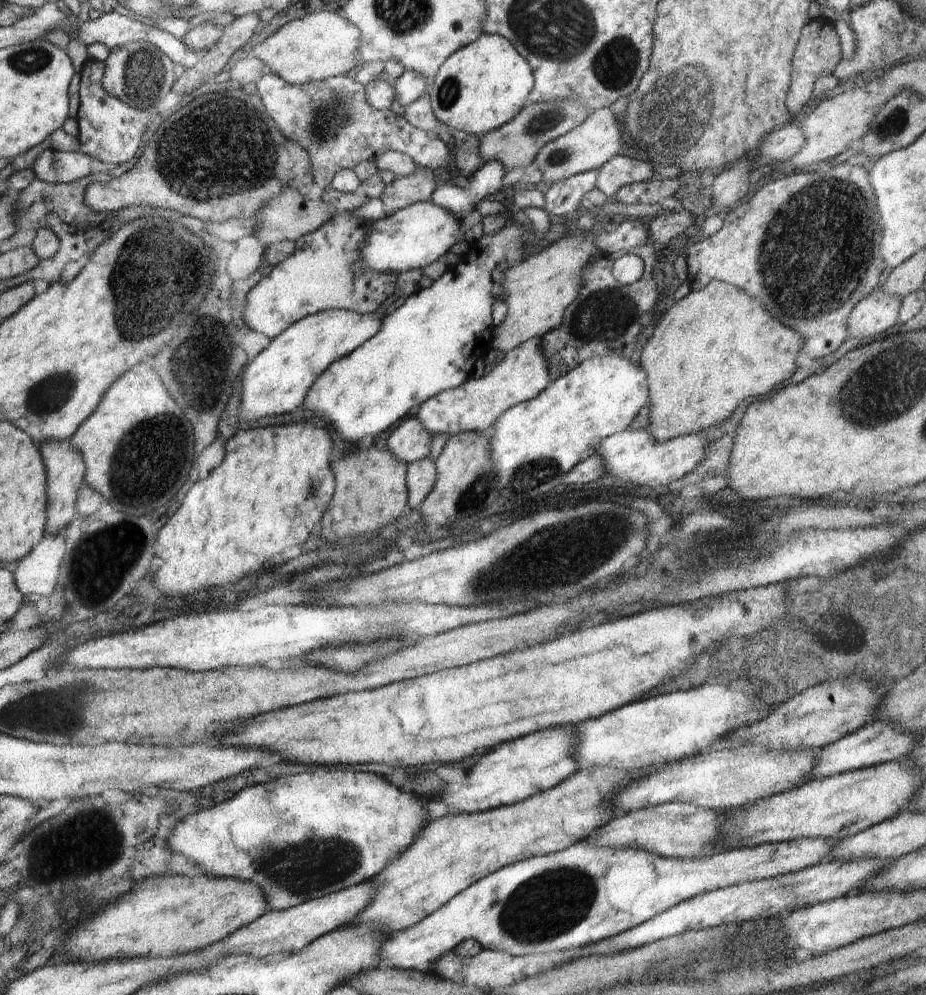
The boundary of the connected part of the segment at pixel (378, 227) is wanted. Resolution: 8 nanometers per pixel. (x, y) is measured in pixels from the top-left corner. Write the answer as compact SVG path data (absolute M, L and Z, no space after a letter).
M431 200L397 210L387 218L372 222L368 228L369 235L361 250L365 263L378 272L396 274L415 268L424 269L446 254L465 233L462 220L456 219L446 207Z

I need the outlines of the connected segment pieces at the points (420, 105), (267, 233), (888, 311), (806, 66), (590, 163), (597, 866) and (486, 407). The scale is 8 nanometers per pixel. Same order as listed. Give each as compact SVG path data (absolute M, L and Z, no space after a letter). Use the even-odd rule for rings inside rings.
M428 93L421 96L417 101L404 107L403 117L412 125L414 128L423 131L432 131L436 134L443 136L441 138L446 144L450 142L452 144L452 136L454 136L453 129L446 128L446 132L440 130L440 122L434 116L431 100Z
M284 189L280 196L266 201L265 207L255 215L259 224L252 235L256 235L266 246L275 242L294 241L318 230L327 220L336 214L335 208L322 199L312 201L301 195L296 189Z
M878 287L856 303L847 323L850 328L858 328L864 338L880 338L888 328L898 324L903 298Z
M817 18L809 20L801 30L801 37L797 42L797 47L792 59L791 85L785 96L785 105L795 118L799 117L805 105L811 98L814 82L820 76L830 76L833 74L836 65L842 59L840 51L840 41L834 22L828 18Z
M602 107L592 111L580 126L543 146L535 156L532 166L538 170L538 176L542 176L543 180L555 183L592 169L600 169L613 156L618 155L621 148L620 123L609 108Z
M796 838L788 842L762 843L753 847L732 847L715 855L695 859L675 859L634 847L610 848L582 841L551 855L532 857L502 867L471 884L420 922L396 931L380 949L383 960L381 966L428 972L441 954L447 950L452 951L457 944L468 939L477 940L484 949L502 951L513 957L578 950L637 927L697 894L795 873L831 860L839 840L842 839Z
M532 337L506 352L494 369L482 378L468 377L459 387L434 395L420 405L417 419L434 435L445 432L448 436L474 431L490 439L496 419L515 404L536 398L552 382L549 362L543 353L542 337Z

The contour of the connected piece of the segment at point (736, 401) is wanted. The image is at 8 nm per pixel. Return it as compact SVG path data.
M711 280L704 288L690 291L666 312L655 326L654 334L641 349L638 363L647 374L651 420L648 430L659 440L667 441L720 424L730 418L746 398L768 394L790 377L797 369L797 354L801 352L804 336L780 324L770 312L743 288Z

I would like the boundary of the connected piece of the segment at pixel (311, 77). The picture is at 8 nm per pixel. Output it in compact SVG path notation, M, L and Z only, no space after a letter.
M333 11L309 13L288 22L273 36L266 38L248 52L248 56L265 62L270 72L286 82L301 85L307 82L326 80L343 75L362 63L360 56L361 30Z

